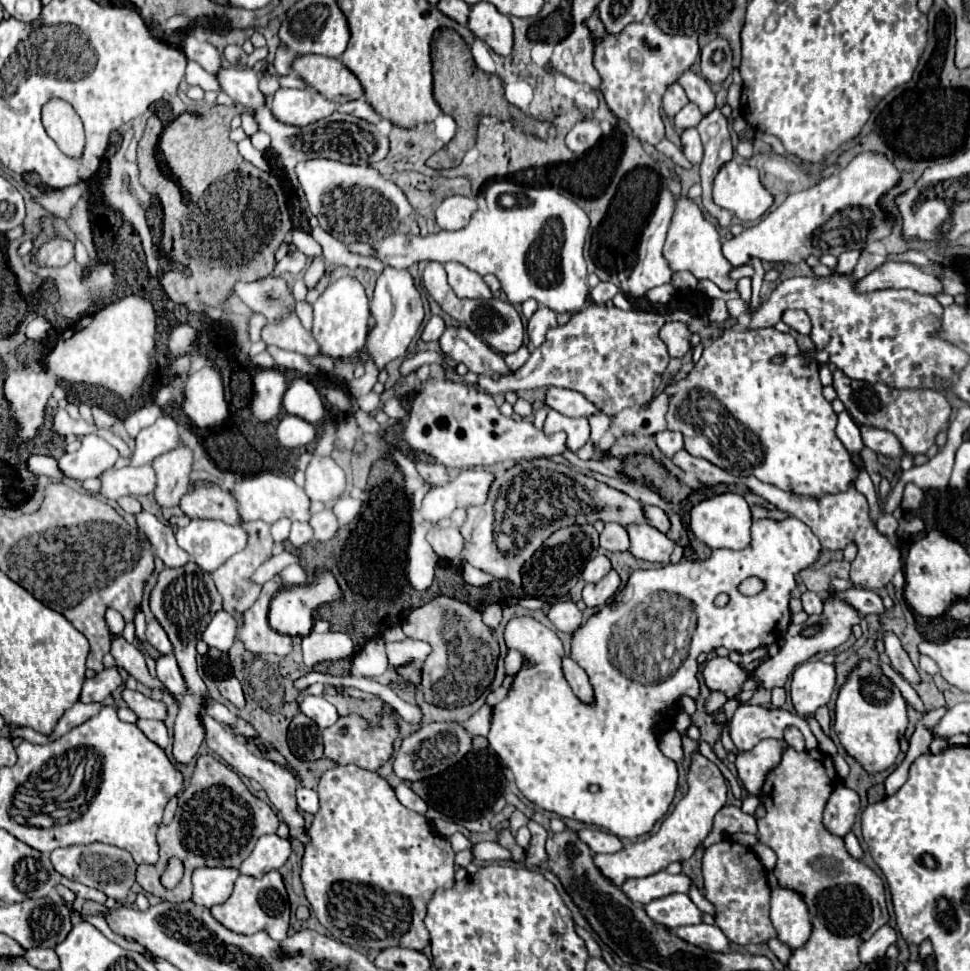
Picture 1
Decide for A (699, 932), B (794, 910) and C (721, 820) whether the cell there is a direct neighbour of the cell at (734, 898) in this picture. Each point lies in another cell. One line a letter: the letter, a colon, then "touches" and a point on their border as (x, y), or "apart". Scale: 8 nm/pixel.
A: touches (722, 932)
B: touches (769, 914)
C: touches (713, 843)

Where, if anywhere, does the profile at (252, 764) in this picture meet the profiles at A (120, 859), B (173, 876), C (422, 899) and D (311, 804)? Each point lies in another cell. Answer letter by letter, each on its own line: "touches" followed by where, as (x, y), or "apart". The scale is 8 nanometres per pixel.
A: apart
B: apart
C: touches (309, 837)
D: touches (296, 800)

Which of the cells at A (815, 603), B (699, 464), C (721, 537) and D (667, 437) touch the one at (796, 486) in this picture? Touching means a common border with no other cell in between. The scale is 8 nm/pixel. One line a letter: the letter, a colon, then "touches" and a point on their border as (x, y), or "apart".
A: apart
B: touches (712, 463)
C: apart
D: touches (680, 433)

